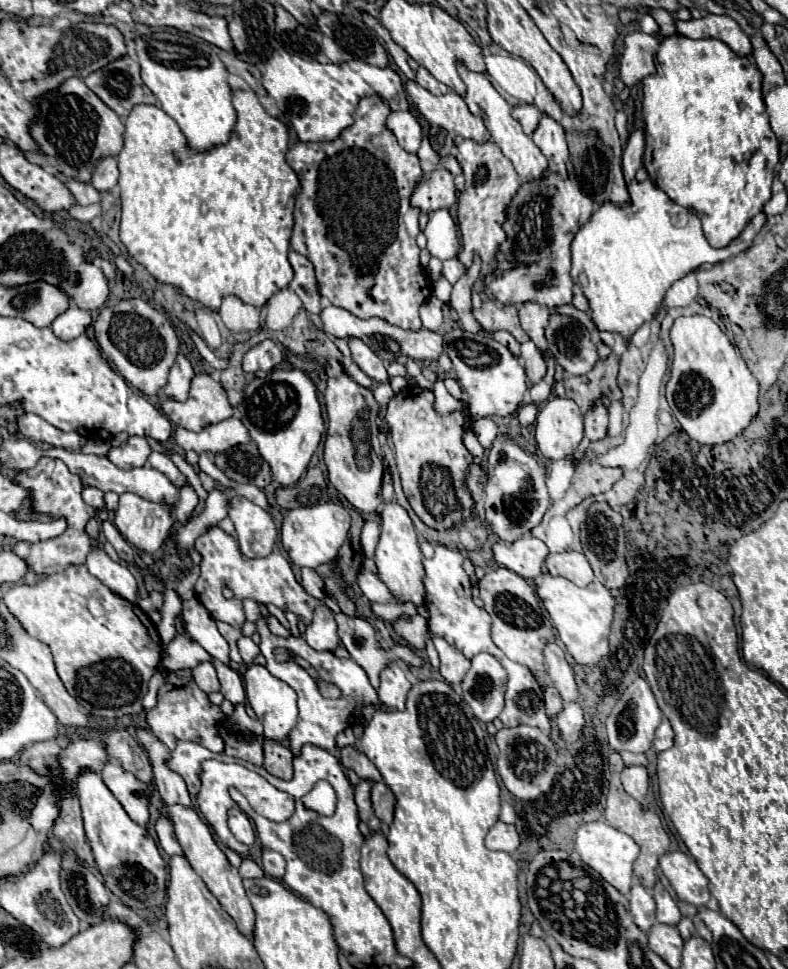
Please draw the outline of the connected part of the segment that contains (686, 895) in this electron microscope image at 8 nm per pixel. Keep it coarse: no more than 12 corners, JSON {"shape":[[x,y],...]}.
{"shape":[[684,852],[660,858],[678,900],[696,908],[710,900],[708,878]]}

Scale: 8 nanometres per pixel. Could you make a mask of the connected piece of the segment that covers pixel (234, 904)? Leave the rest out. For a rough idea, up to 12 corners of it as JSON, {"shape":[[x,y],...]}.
{"shape":[[162,806],[194,872],[252,940],[242,876],[192,808]]}

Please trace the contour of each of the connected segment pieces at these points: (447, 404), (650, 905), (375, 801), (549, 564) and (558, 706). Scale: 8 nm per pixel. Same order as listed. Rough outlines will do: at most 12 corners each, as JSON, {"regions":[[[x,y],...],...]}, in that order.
{"regions":[[[438,380],[434,386],[436,410],[450,414],[464,410]],[[638,882],[630,890],[630,914],[642,932],[654,924],[656,902]],[[384,782],[372,784],[370,798],[378,820],[392,824],[392,790]],[[582,552],[550,554],[546,568],[576,586],[588,586],[594,572]],[[550,684],[544,690],[546,714],[558,716],[562,710],[562,698]]]}

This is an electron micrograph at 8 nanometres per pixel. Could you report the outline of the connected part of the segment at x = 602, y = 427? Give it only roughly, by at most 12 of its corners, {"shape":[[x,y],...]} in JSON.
{"shape":[[596,400],[584,416],[584,435],[591,441],[606,436],[608,408]]}

